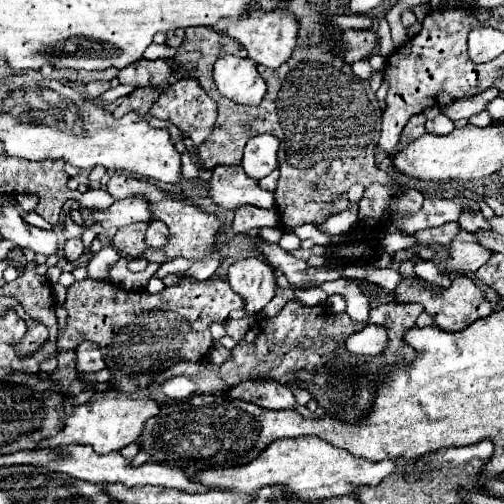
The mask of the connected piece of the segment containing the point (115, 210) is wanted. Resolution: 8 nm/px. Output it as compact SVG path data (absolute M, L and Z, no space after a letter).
M127 197L121 201L115 201L107 211L99 211L93 213L95 221L99 221L103 227L125 227L131 223L151 223L153 211L149 209L149 201L145 201L145 197Z

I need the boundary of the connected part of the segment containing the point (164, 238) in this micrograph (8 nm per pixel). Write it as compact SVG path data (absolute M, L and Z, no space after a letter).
M151 223L145 235L145 243L151 249L163 249L169 243L169 229L165 223Z

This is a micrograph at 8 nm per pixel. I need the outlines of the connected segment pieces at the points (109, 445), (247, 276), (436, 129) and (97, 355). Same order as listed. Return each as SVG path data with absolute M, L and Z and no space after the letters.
M119 397L119 399L99 399L99 401L93 401L93 403L85 403L85 405L79 405L73 409L71 415L65 417L65 427L63 431L59 431L53 439L45 439L41 441L43 447L61 447L61 445L91 445L97 453L113 453L113 451L119 451L121 447L133 443L141 431L143 431L143 423L157 415L159 413L159 405L151 399L151 397Z
M243 257L229 267L229 285L245 297L247 315L261 311L275 291L275 273L261 257Z
M439 113L435 119L427 121L427 133L433 133L433 135L447 135L453 129L455 129L453 121L447 115L443 115L443 113Z
M83 341L75 349L75 355L77 355L77 371L93 373L93 371L101 371L105 367L105 361L103 361L103 355L101 355L99 347L93 345L93 343Z

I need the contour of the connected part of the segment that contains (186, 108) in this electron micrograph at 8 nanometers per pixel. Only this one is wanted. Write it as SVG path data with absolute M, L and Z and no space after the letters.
M183 79L183 81L169 85L165 91L159 93L157 101L149 109L149 115L175 123L181 129L183 137L191 139L193 147L199 147L209 137L209 133L213 131L213 125L217 119L217 105L215 105L215 101L209 99L209 95L201 89L201 85L197 81Z

